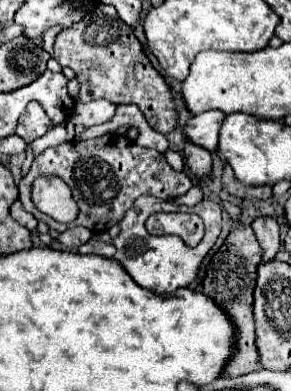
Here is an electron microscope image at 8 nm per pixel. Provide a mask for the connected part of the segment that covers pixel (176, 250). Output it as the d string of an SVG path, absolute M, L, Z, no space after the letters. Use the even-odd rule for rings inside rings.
M142 196L134 202L134 208L130 208L130 212L126 212L126 216L120 222L120 236L112 240L112 244L116 246L116 254L114 260L118 260L124 270L142 286L148 288L156 294L172 294L176 288L188 286L198 272L198 266L202 262L202 258L208 254L208 250L214 246L218 234L220 234L220 222L222 222L222 206L210 200L202 200L200 204L188 208L188 206L174 206L170 202L162 202L154 196ZM156 212L194 212L204 220L206 226L206 234L200 240L198 246L186 246L180 238L168 238L168 236L150 236L144 228L144 222L148 216L156 214Z

